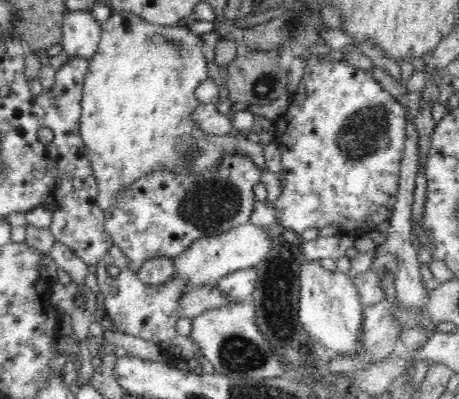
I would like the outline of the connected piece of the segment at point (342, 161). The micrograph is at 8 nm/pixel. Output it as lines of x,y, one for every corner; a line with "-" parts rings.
320,54
311,55
307,61
298,91
293,95
292,103
290,103
288,110
274,121
274,140
282,154
282,175
278,177
281,183
281,195
275,202
268,202
268,205
270,209
276,210
276,223
292,229
296,234
302,234
306,229
314,229
314,227
320,229
332,224
332,227
339,227
340,232
353,238
368,236
369,231
374,229
385,230
392,215
393,205
396,203
396,194
399,190
402,159
404,159
405,139
407,136
407,115
408,109
404,108
388,91
384,91
382,85
376,81
370,72
353,67
345,61
325,61
321,59

